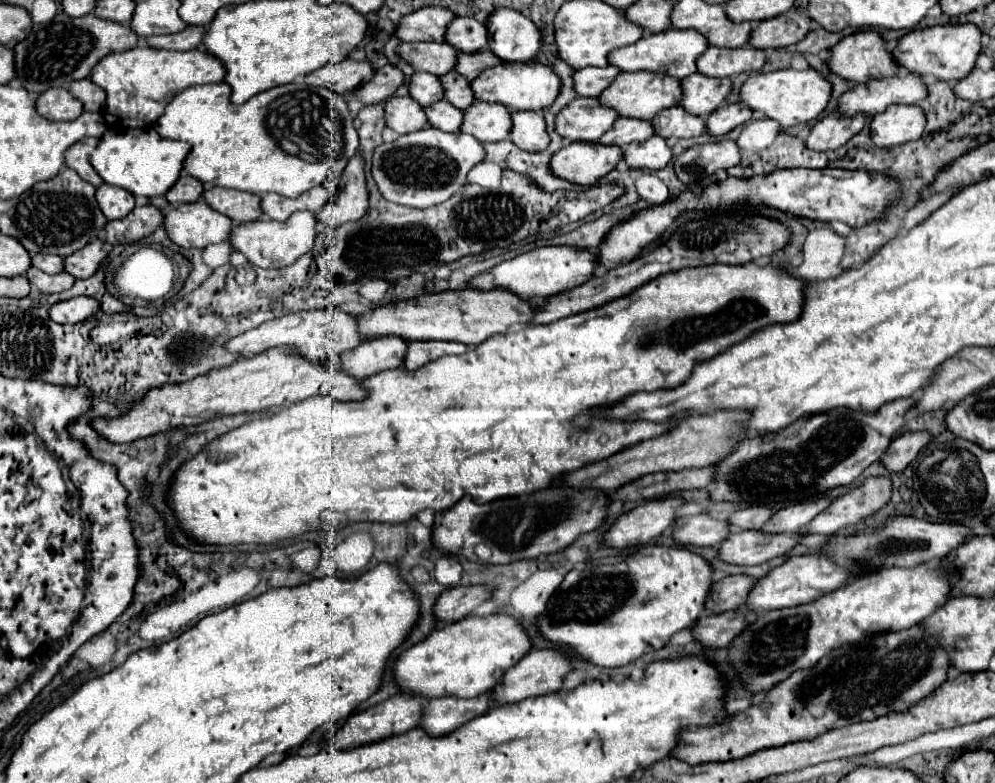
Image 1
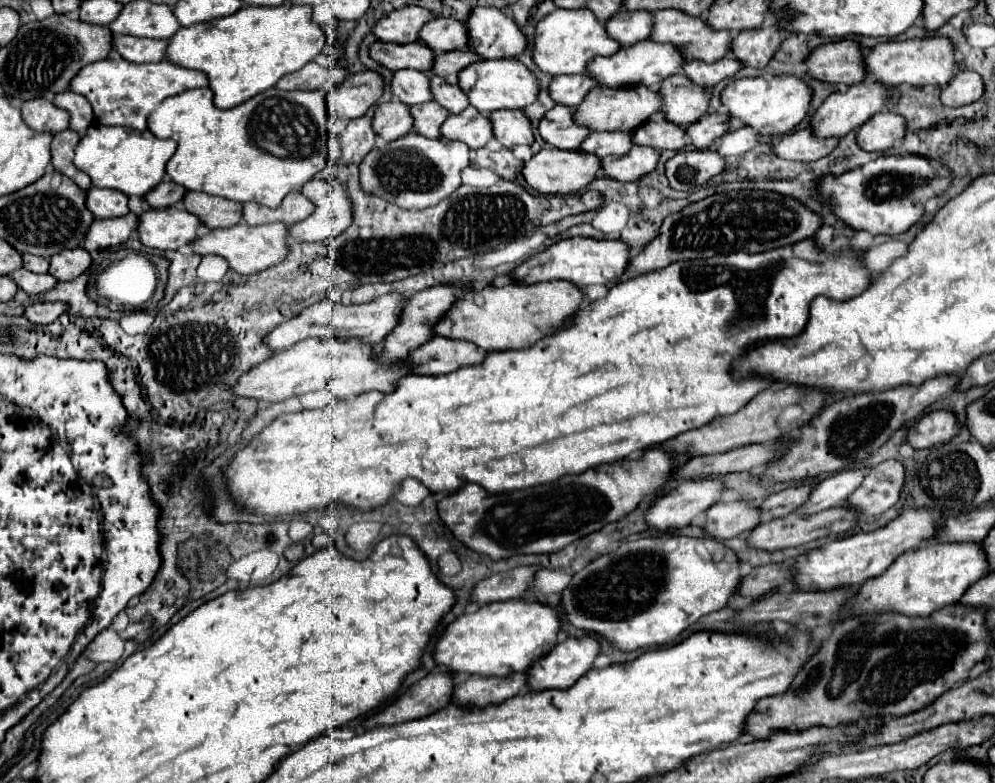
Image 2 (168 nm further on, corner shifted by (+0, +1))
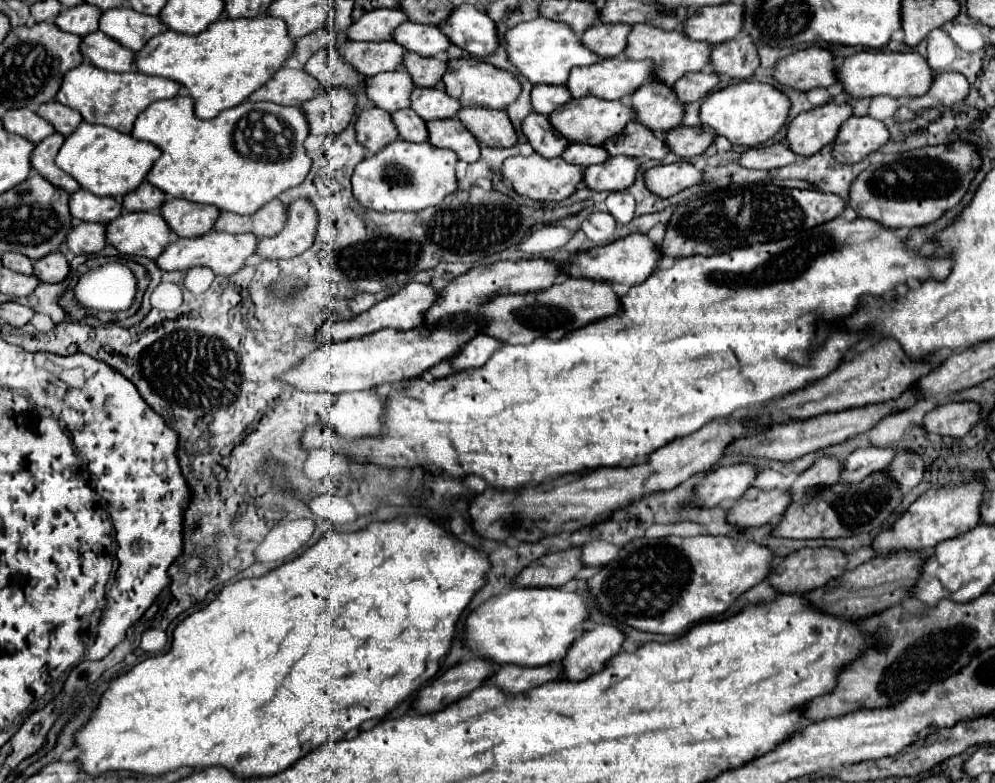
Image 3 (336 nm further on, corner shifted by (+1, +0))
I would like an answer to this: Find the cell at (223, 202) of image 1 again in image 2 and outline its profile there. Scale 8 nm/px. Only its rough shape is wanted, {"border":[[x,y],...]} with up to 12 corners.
{"border":[[186,192],[186,212],[206,228],[240,222],[238,202]]}

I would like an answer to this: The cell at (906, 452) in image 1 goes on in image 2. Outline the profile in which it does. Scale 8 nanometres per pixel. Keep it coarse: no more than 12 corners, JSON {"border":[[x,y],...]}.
{"border":[[932,410],[906,436],[912,448],[950,442],[958,420],[950,410]]}

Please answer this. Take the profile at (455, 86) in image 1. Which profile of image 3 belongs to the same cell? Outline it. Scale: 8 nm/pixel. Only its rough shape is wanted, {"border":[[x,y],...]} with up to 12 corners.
{"border":[[417,87],[411,109],[425,121],[457,115],[461,103],[441,87]]}

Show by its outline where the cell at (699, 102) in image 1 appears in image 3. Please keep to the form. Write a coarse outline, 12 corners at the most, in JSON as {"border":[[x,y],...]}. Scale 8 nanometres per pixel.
{"border":[[649,81],[633,93],[637,121],[655,133],[679,127],[685,103]]}

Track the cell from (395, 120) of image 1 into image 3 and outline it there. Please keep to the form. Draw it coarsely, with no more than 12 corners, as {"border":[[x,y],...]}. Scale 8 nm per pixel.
{"border":[[379,107],[361,111],[357,141],[381,151],[397,139],[391,113]]}

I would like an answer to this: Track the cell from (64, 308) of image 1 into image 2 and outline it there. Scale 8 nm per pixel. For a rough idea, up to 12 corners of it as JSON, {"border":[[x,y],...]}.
{"border":[[36,302],[24,310],[32,324],[50,324],[66,308],[58,302]]}

